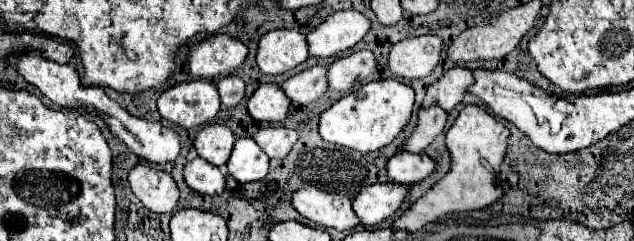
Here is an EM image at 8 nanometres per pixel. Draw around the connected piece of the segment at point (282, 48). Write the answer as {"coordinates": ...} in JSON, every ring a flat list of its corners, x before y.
{"coordinates":[[275,29,261,37,257,65,267,75,281,75,309,59,307,37,299,31]]}

